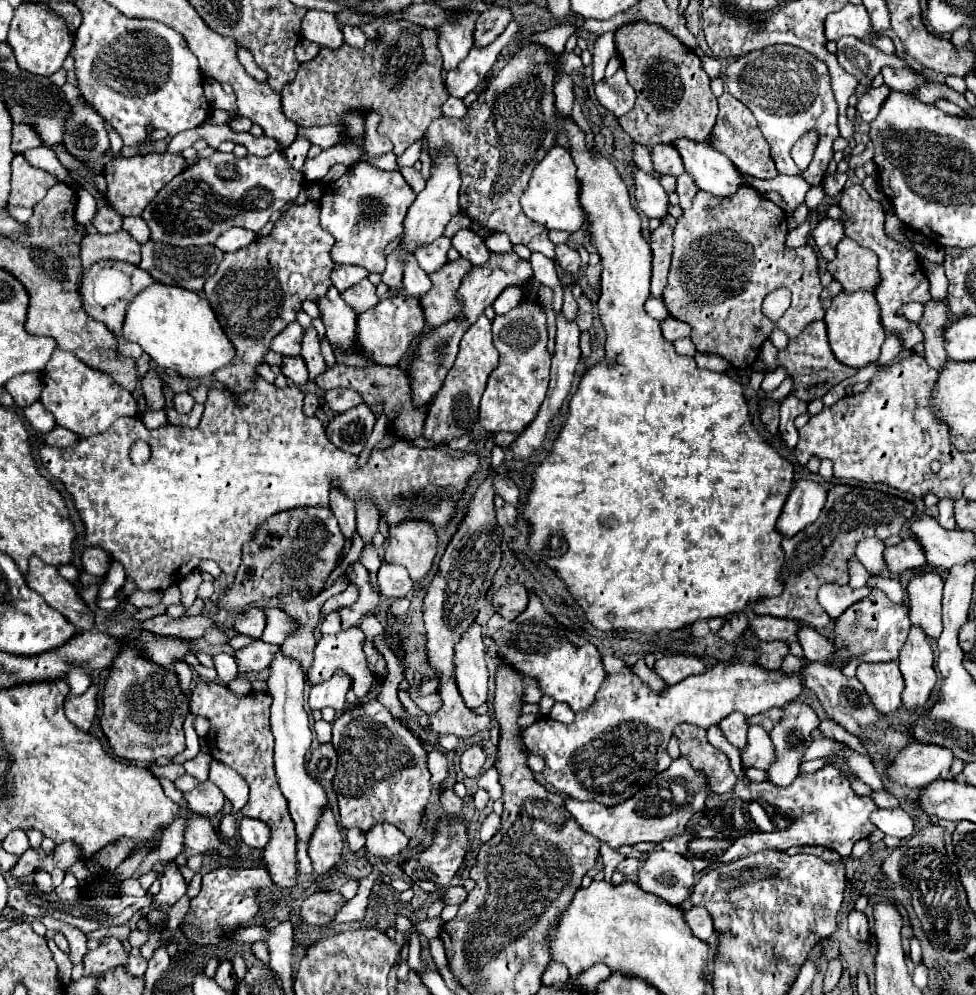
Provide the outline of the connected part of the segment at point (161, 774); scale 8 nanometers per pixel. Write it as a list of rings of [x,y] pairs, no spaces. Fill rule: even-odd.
[[[150,764],[150,772],[156,778],[168,778],[170,782],[174,782],[176,778],[180,778],[184,774],[184,768],[180,764],[170,764],[170,766],[158,766],[158,764]]]

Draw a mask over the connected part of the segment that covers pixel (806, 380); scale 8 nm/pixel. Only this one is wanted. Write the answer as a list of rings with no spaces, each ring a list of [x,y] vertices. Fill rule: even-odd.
[[[824,320],[808,324],[808,328],[798,338],[790,340],[788,348],[784,352],[780,352],[778,360],[780,360],[780,366],[784,366],[788,370],[788,374],[794,378],[792,394],[798,396],[800,400],[806,400],[806,402],[822,398],[832,386],[840,384],[842,380],[846,380],[850,376],[856,376],[854,368],[848,368],[846,364],[838,364],[836,356],[832,354]]]

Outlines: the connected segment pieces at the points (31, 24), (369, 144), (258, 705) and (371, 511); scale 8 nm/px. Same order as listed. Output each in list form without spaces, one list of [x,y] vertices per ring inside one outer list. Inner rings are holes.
[[[22,2],[14,10],[14,18],[8,32],[8,44],[12,46],[20,68],[40,76],[54,74],[56,70],[62,68],[68,52],[72,50],[72,40],[74,36],[70,34],[66,20],[50,6],[40,2]]]
[[[376,114],[368,116],[366,120],[366,134],[364,134],[364,150],[368,156],[372,158],[378,158],[386,152],[392,150],[392,142],[386,138],[386,136],[378,136],[376,132],[376,124],[378,124],[378,118]]]
[[[200,682],[190,694],[190,710],[196,716],[206,716],[210,720],[210,732],[206,736],[208,750],[214,760],[236,770],[250,786],[250,800],[240,810],[246,818],[258,818],[270,828],[270,842],[264,850],[266,868],[282,894],[290,892],[296,886],[298,860],[296,860],[296,830],[292,816],[288,812],[288,800],[276,784],[276,770],[272,768],[272,732],[268,728],[268,712],[272,706],[272,696],[264,692],[250,692],[246,696],[236,696],[224,684]]]
[[[370,502],[356,504],[356,520],[358,534],[364,540],[364,544],[372,544],[372,538],[378,532],[378,508]]]

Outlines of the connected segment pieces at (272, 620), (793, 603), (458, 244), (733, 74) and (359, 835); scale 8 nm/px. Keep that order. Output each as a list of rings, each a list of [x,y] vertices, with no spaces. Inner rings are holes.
[[[264,608],[264,610],[268,616],[268,622],[266,622],[266,630],[262,634],[262,640],[270,642],[270,644],[282,644],[294,632],[296,620],[292,620],[280,608]]]
[[[834,484],[828,490],[828,502],[824,512],[816,522],[800,530],[798,534],[784,538],[782,548],[786,552],[786,564],[782,568],[782,580],[786,580],[786,588],[782,596],[766,598],[754,604],[756,614],[770,614],[778,618],[798,620],[806,626],[828,628],[832,618],[818,604],[818,588],[822,584],[848,584],[848,560],[854,556],[856,544],[862,538],[880,538],[886,540],[892,534],[900,534],[900,530],[914,518],[916,506],[904,498],[888,496],[880,490]]]
[[[460,230],[456,232],[456,236],[452,238],[452,246],[460,252],[462,258],[470,260],[474,266],[486,264],[490,260],[490,250],[484,244],[484,240],[472,232],[472,230]]]
[[[766,46],[734,60],[726,70],[726,86],[728,92],[746,104],[756,116],[758,126],[770,144],[770,154],[778,172],[802,174],[812,186],[818,186],[834,156],[832,142],[840,136],[838,104],[832,92],[828,66],[796,46]],[[810,130],[818,130],[818,144],[808,170],[800,172],[790,156],[790,150]]]
[[[356,828],[346,830],[346,840],[348,840],[348,846],[350,846],[352,852],[362,850],[364,844],[366,844],[366,836],[364,836],[364,832],[360,832],[360,830],[356,830]]]

